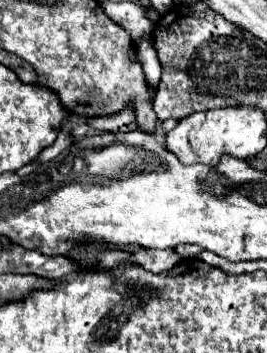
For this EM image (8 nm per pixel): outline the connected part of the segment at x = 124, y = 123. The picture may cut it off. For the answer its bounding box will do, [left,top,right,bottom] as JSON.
[87,110,137,132]

